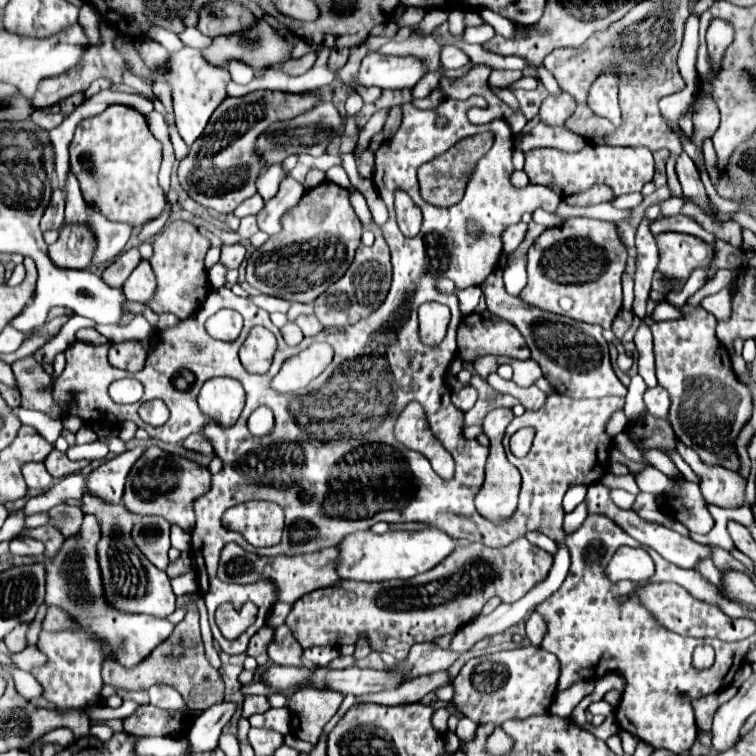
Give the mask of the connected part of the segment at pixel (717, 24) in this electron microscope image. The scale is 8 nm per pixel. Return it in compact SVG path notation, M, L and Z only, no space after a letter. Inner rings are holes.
M711 20L707 28L707 50L709 50L709 64L711 64L711 74L719 72L719 64L723 60L723 52L731 46L735 38L735 28L727 24L725 20Z

